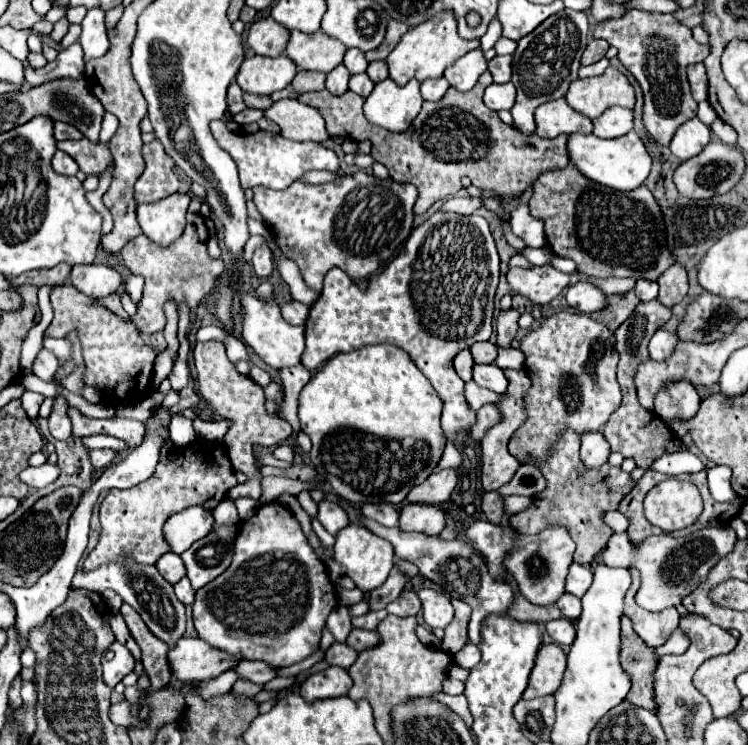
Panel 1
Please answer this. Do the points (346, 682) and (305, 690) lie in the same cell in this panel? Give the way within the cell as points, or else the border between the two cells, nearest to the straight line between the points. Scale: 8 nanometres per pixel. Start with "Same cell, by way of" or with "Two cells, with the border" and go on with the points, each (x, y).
Same cell, by way of (325, 688)

